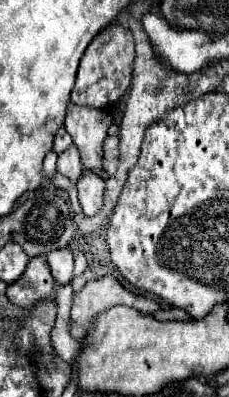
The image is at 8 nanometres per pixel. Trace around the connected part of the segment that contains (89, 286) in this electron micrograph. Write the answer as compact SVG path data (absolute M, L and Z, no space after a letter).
M104 275L102 279L88 281L78 293L74 293L74 303L70 309L70 335L80 341L88 331L92 317L114 305L128 305L142 313L160 311L160 305L156 301L134 295L124 289L116 277Z

